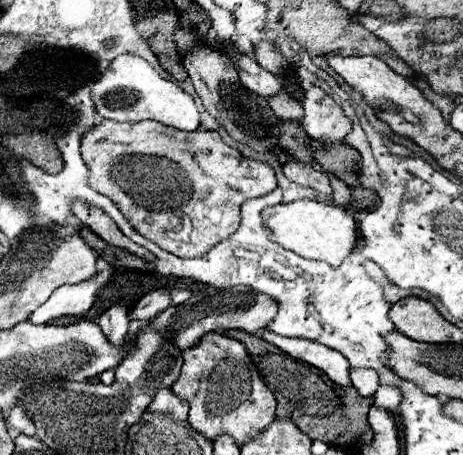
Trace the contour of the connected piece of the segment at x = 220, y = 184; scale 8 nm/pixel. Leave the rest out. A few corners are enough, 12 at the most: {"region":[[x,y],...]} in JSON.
{"region":[[102,121],[88,185],[176,257],[240,225],[274,171],[216,131]]}

